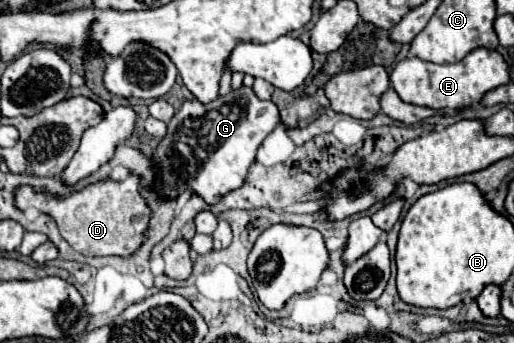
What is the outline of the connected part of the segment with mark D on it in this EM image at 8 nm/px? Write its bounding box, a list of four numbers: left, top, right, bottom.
[16,174,152,258]

